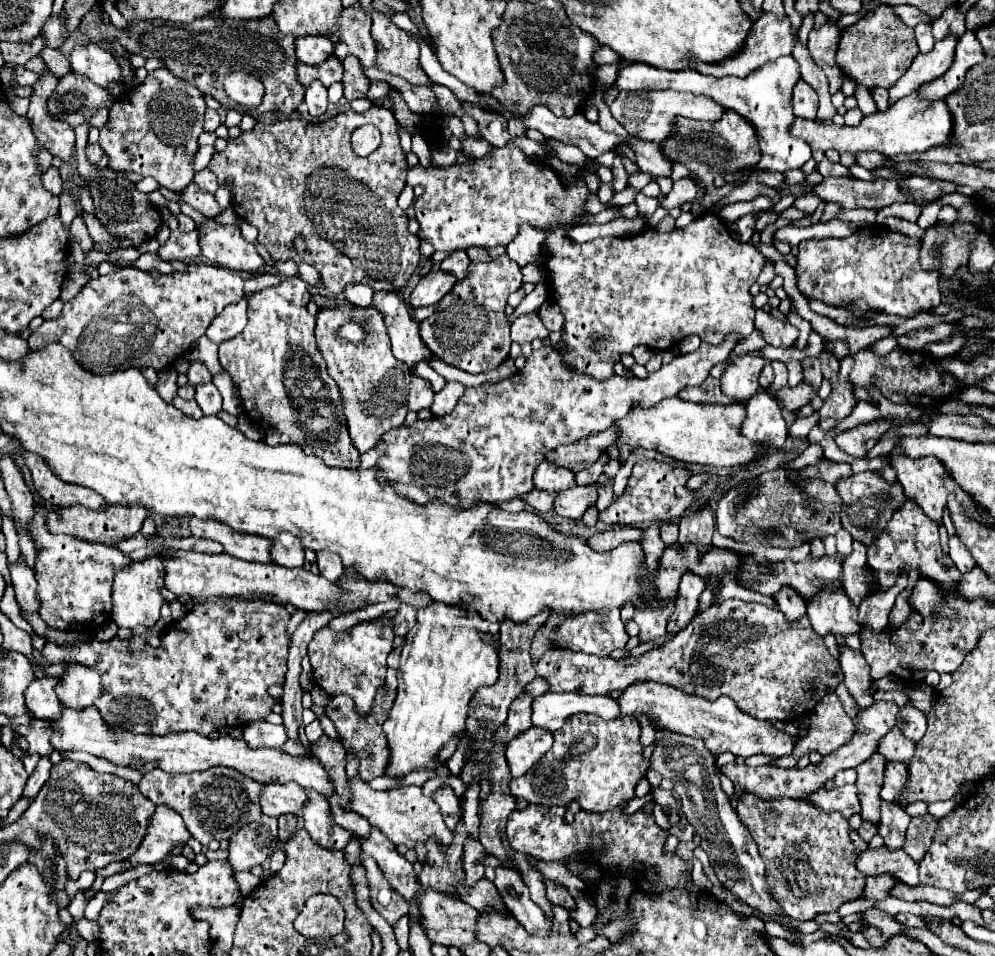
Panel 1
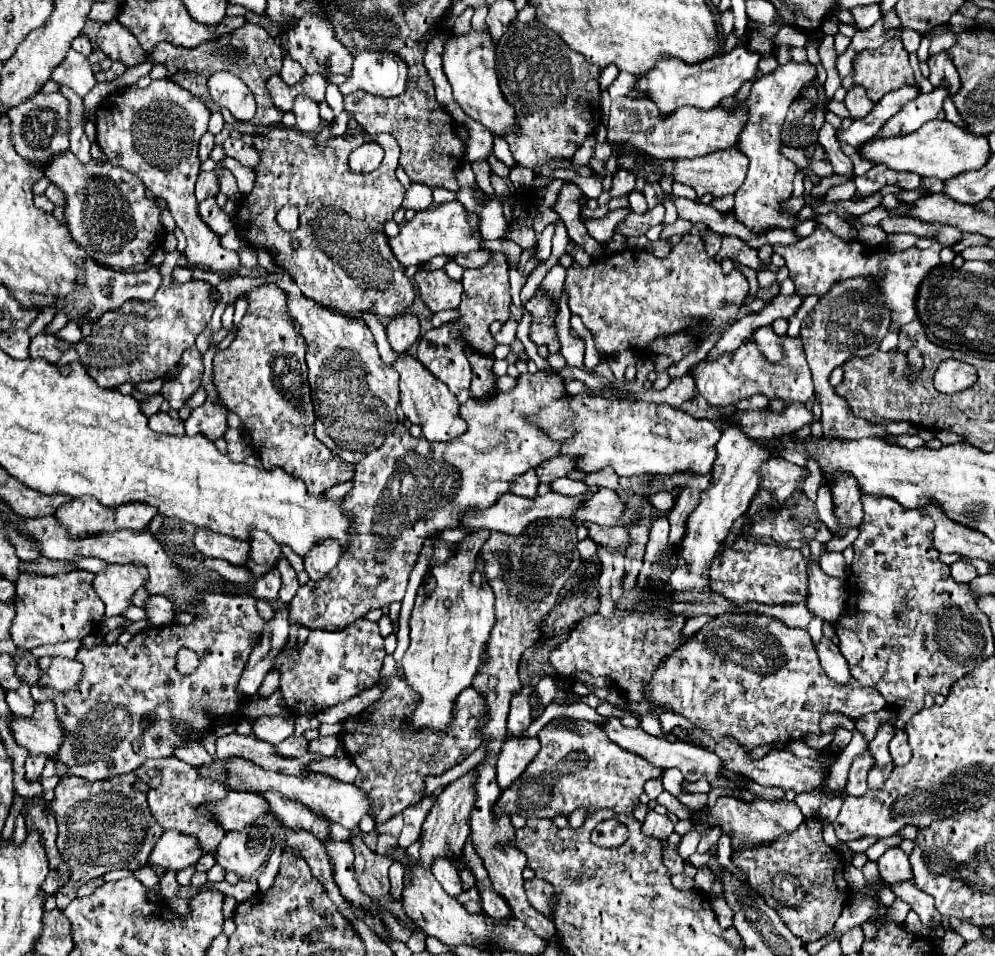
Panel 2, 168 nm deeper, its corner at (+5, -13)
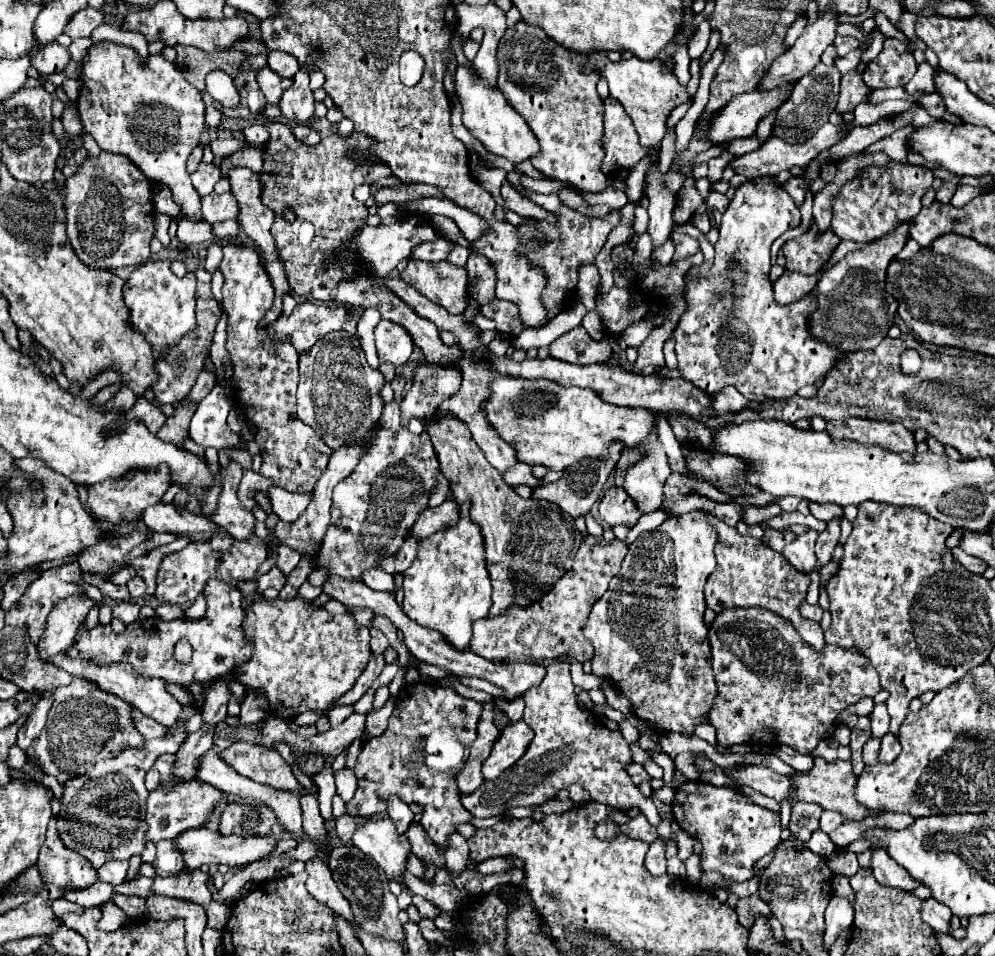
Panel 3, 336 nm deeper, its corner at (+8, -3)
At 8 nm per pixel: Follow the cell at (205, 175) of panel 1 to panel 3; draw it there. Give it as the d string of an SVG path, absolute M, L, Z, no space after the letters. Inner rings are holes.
M201 163L199 167L197 167L197 171L191 175L191 179L193 179L193 187L197 189L197 193L203 197L203 195L209 195L209 193L213 193L213 187L215 187L215 183L221 179L221 171L219 171L219 167L215 167L213 163Z

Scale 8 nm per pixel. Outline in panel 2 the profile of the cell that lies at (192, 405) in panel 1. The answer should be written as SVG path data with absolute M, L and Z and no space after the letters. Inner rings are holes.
M162 411L150 417L150 429L156 433L166 433L166 435L184 435L184 423Z

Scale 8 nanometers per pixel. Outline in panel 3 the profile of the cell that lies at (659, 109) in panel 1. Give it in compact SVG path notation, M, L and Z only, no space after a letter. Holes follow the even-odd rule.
M787 83L773 91L751 91L733 97L733 101L729 101L729 105L725 105L725 109L721 109L717 117L713 117L713 125L709 125L709 133L705 135L715 145L727 143L737 137L753 135L757 123L789 97L791 87L793 83Z

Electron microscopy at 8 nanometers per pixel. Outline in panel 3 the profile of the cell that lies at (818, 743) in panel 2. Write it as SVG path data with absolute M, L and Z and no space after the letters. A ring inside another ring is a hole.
M864 697L859 700L853 707L847 709L847 713L854 713L857 716L868 716L874 707L874 701L872 697Z

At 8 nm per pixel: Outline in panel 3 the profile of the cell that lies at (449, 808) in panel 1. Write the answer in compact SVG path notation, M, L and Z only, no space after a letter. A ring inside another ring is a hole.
M397 795L389 797L389 801L387 801L387 813L393 819L393 823L395 823L395 827L397 827L399 833L405 833L409 829L409 825L413 823L411 809Z

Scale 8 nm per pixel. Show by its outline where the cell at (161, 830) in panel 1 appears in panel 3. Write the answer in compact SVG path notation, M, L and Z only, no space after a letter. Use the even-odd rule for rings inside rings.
M199 827L199 829L187 829L185 833L179 833L177 837L173 837L173 845L181 853L185 867L189 867L189 869L199 869L201 865L211 865L211 863L215 863L215 865L225 863L229 867L241 867L241 865L253 863L253 861L265 857L267 853L271 853L275 849L275 837L273 835L269 835L269 837L245 837L245 839L235 837L235 835L223 837L217 831L209 831L205 827Z

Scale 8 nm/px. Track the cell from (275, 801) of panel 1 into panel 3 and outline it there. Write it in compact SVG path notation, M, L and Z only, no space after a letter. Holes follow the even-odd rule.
M197 779L177 785L173 791L155 789L155 791L151 791L149 801L147 801L147 815L145 815L145 821L149 825L147 839L157 843L161 839L173 839L177 833L181 833L189 827L203 827L213 819L213 815L223 807L223 803L225 803L225 799L223 799L221 791L213 789L213 785L197 781Z

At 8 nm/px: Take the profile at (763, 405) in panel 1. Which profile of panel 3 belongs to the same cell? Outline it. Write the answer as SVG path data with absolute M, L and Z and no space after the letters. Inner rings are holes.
M691 511L667 519L657 529L639 535L629 545L629 553L621 565L621 575L627 575L627 579L637 585L647 581L645 589L637 589L635 593L607 591L593 605L587 625L583 627L583 635L595 649L591 659L593 673L615 681L623 695L629 697L637 717L649 719L665 731L683 735L693 735L695 725L707 719L713 697L717 695L715 677L709 665L707 629L703 623L703 611L707 607L703 587L715 569L713 549L719 541L717 529L709 525L709 517L711 515L705 511ZM657 585L667 585L665 597L659 595L659 589L663 587ZM669 587L673 589L673 605L669 601ZM609 607L613 615L611 619L607 617ZM673 637L681 637L677 645L677 639Z

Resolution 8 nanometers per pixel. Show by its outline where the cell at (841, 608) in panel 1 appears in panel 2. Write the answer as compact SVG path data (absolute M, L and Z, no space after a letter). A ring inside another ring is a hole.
M814 557L808 559L808 587L810 597L806 601L812 615L824 619L826 623L836 625L838 617L844 615L848 587L842 579L826 575Z

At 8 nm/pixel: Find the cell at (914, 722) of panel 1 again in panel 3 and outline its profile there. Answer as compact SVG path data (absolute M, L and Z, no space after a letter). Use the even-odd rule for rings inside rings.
M887 733L881 739L881 753L879 753L879 761L881 763L893 763L897 759L897 755L901 753L901 745L899 739L893 737L893 733Z

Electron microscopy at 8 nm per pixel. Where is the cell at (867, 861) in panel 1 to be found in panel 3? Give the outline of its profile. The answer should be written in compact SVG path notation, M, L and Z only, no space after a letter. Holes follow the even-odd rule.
M929 897L929 899L923 899L921 917L927 925L931 925L931 929L935 929L939 933L947 933L953 913L949 913L949 909L945 905L941 905L937 899Z

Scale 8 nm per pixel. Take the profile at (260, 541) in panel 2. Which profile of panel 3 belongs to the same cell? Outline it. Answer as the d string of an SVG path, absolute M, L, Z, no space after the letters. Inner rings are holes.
M231 461L225 467L225 481L219 497L219 507L217 507L217 513L211 517L217 525L221 525L237 539L245 539L255 533L255 515L251 511L245 511L237 499L241 473L243 469L237 461Z

